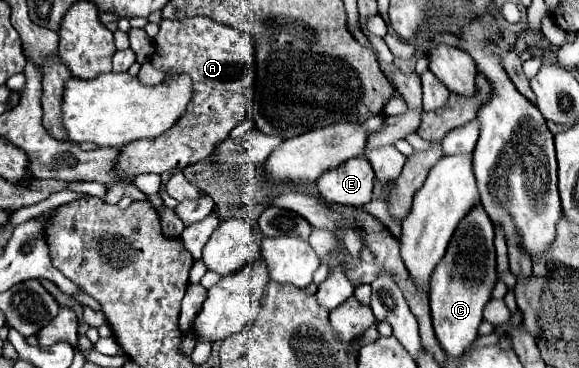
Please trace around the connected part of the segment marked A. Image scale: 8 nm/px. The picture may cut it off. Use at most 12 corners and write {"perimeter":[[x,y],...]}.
{"perimeter":[[213,19],[159,23],[155,67],[187,73],[179,125],[123,147],[139,173],[207,159],[247,117],[247,33]]}

